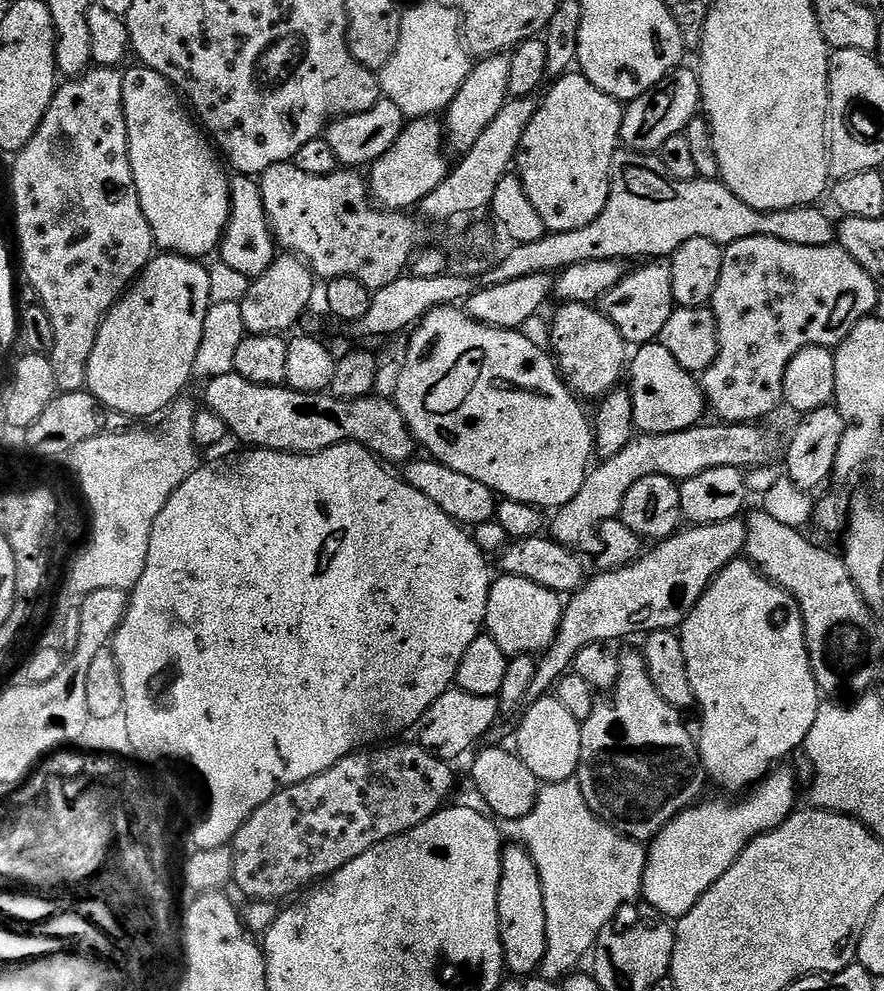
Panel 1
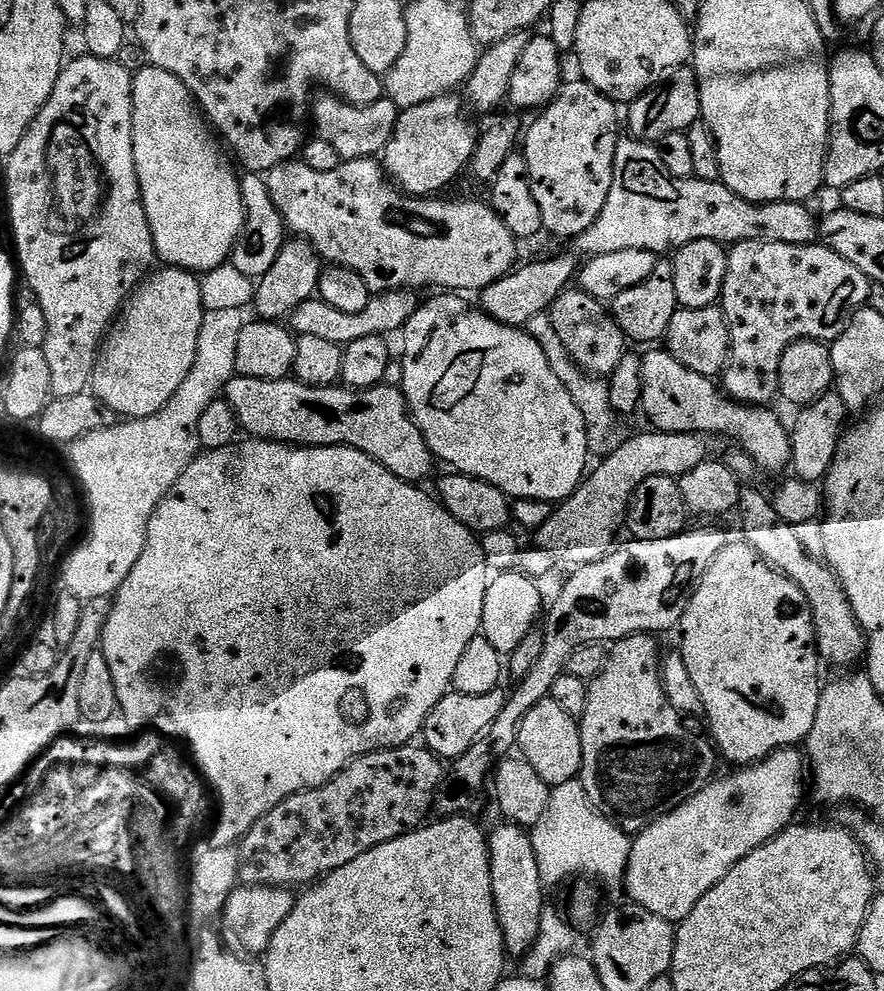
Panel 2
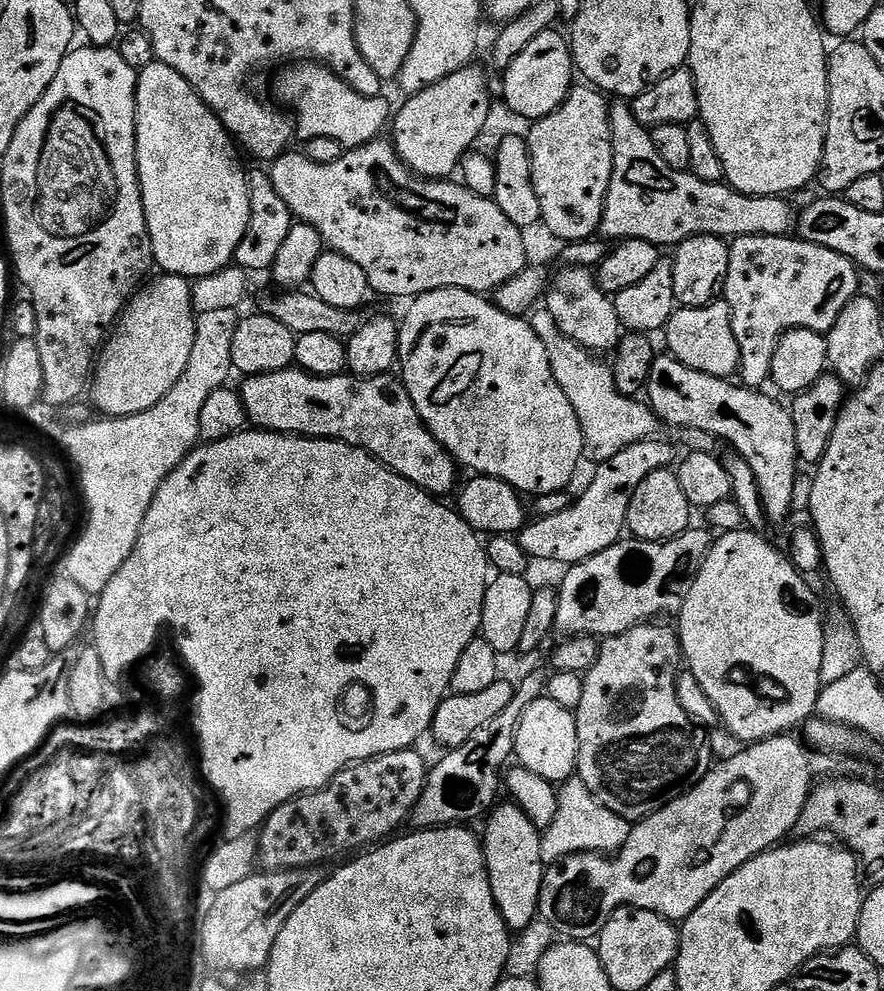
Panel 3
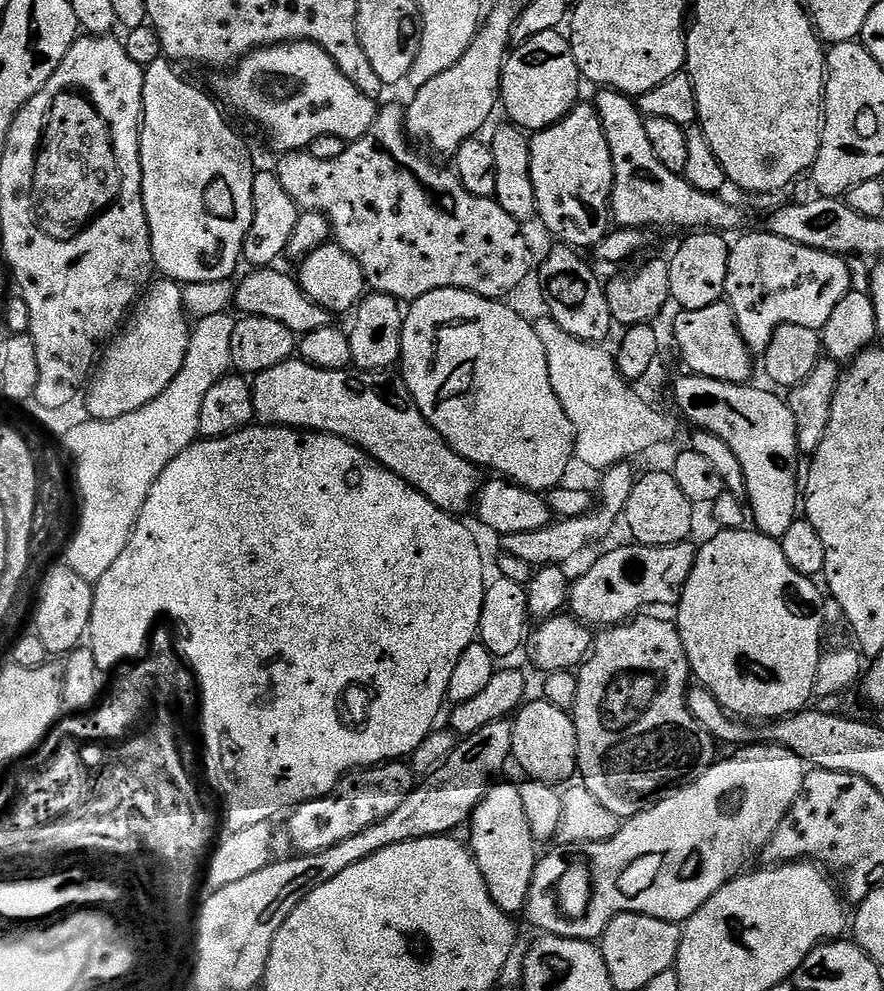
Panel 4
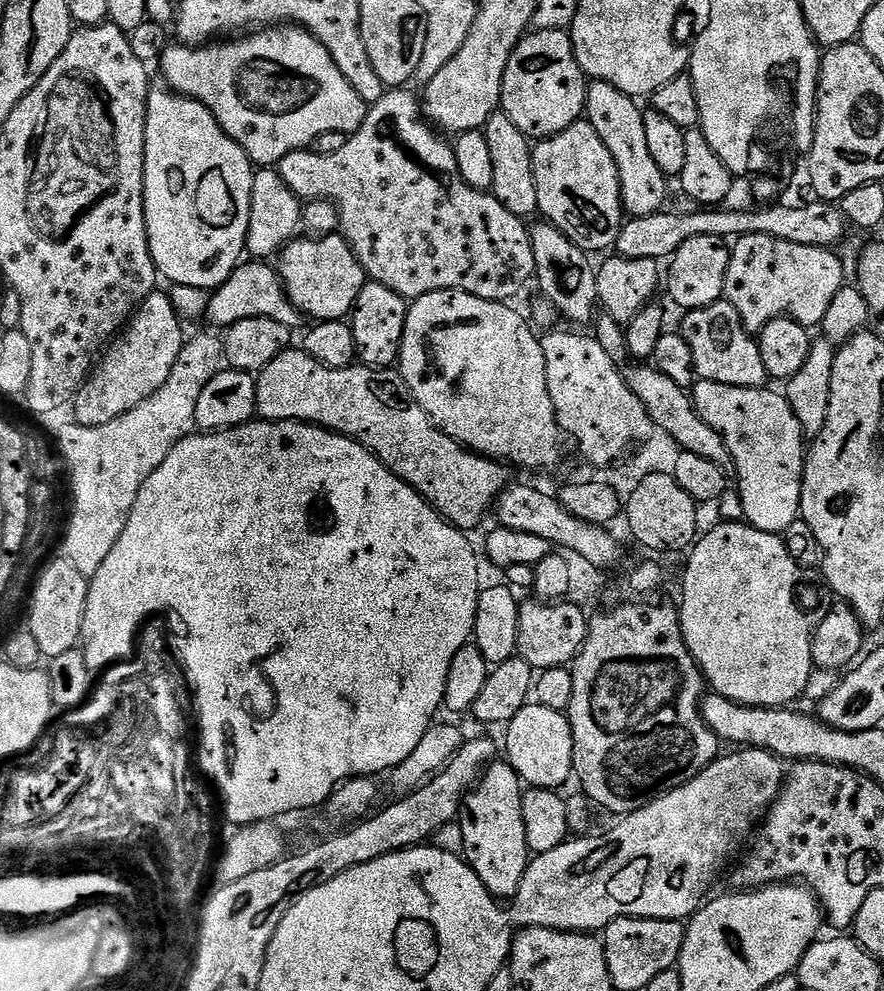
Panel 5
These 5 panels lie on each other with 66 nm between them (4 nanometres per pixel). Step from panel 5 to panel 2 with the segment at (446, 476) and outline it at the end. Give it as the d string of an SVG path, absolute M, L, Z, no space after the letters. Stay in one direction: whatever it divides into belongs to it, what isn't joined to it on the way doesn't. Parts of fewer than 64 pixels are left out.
M239 374L233 376L231 382L225 386L223 395L236 416L237 425L244 428L249 437L258 440L275 440L278 444L291 444L306 448L325 448L326 446L342 446L357 448L370 458L374 458L386 470L390 470L398 478L409 482L424 482L432 472L434 457L426 438L412 421L412 414L408 411L408 404L404 401L404 393L399 387L377 386L357 390L343 386L330 388L315 388L303 384L298 379L263 380L262 378L246 378Z

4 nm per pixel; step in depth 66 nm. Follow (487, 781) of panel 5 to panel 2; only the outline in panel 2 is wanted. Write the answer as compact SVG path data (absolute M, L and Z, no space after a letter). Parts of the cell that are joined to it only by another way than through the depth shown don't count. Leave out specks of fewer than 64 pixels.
M511 822L501 825L501 828L493 830L492 837L488 840L486 871L492 879L492 897L498 922L502 926L504 951L509 957L523 958L534 946L534 938L538 938L538 926L542 922L542 914L546 911L546 885L538 874L538 858L534 858L531 835Z

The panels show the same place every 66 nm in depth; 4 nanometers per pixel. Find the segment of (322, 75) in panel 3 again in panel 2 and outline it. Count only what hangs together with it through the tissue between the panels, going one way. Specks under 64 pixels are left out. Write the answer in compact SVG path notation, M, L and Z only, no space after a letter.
M331 94L321 95L312 116L316 119L315 135L319 139L330 142L334 150L338 150L341 161L366 160L376 158L383 153L384 147L394 134L398 109L390 99L379 100L370 106L354 106Z

